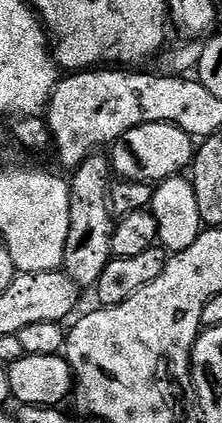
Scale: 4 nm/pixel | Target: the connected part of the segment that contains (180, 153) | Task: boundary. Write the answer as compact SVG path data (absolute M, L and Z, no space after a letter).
M144 123L116 141L108 156L113 172L121 180L161 183L189 170L194 164L195 152L195 138L190 137L180 127L172 123Z

